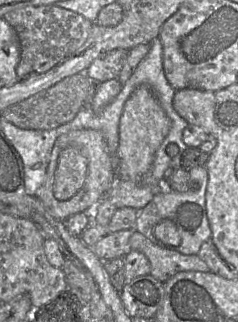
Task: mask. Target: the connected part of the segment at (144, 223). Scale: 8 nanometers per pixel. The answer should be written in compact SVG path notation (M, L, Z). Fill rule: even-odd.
M196 167L191 169L189 174L191 179L198 183L198 189L186 193L179 193L169 190L162 184L161 190L156 192L153 199L144 208L139 210L134 229L159 246L175 249L185 255L198 255L202 244L211 239L212 236L205 207L208 172L206 167ZM164 219L173 221L177 226L181 236L179 246L166 246L156 238L154 233L155 226Z

